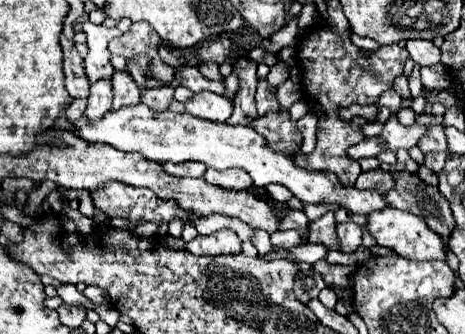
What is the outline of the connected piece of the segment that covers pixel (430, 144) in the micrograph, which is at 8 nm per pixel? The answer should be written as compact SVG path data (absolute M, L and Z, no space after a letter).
M430 126L430 130L420 138L418 148L428 154L428 152L446 152L448 150L448 142L444 136L444 128L442 126Z

